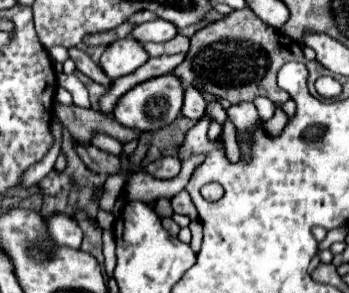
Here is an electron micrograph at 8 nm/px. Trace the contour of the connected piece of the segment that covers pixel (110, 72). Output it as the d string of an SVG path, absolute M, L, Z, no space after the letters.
M128 36L124 40L116 40L104 50L100 58L100 68L110 80L116 80L140 68L146 60L148 60L148 54L144 52L142 44Z

